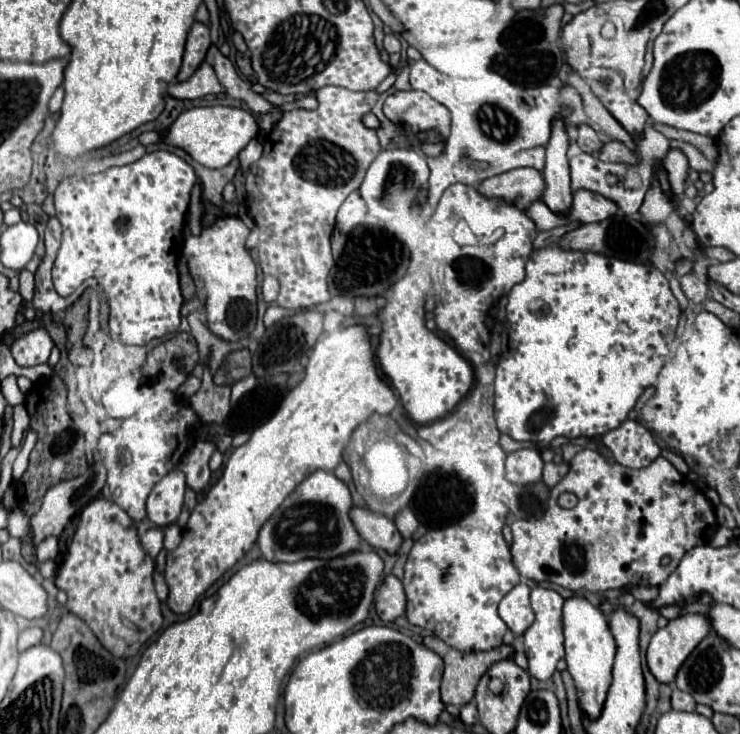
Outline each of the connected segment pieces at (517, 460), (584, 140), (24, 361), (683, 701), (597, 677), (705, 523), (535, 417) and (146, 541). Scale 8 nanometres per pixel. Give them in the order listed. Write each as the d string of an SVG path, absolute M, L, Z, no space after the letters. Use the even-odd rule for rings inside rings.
M521 448L517 452L511 452L505 462L505 476L511 484L535 484L541 480L543 472L543 460L539 450L535 448Z
M579 126L579 136L577 136L577 144L583 152L587 154L597 154L603 148L603 140L599 138L599 134L591 128L591 126Z
M43 328L27 332L11 344L13 358L19 366L37 366L47 362L51 348L53 348L51 338Z
M673 688L673 694L671 694L671 706L673 710L685 710L685 712L693 712L695 710L695 700L691 694L679 690L679 688Z
M571 596L565 598L563 604L563 630L565 630L567 670L575 680L581 712L585 712L589 718L597 718L603 708L607 688L611 684L611 670L617 650L615 640L609 632L609 622L599 612L599 608L593 606L589 600L585 600L583 596Z
M585 448L573 456L565 478L555 488L551 488L549 508L545 516L533 522L517 520L511 524L511 556L517 572L523 578L529 578L533 582L553 582L567 590L605 592L625 586L661 586L677 568L687 550L709 544L713 530L713 506L701 496L701 490L689 482L687 476L679 474L675 466L665 458L659 456L649 466L633 470L617 462L609 464L599 452ZM563 492L573 492L579 498L579 504L571 510L561 508L557 504L557 498ZM663 556L671 556L671 564L661 566Z
M559 246L533 250L531 258L527 260L525 280L513 286L509 294L509 304L507 304L507 320L505 320L507 352L501 354L501 360L496 365L495 377L495 420L497 420L499 432L509 434L517 442L535 442L539 448L547 448L549 442L557 436L563 436L569 440L575 440L579 436L593 438L593 436L603 436L607 430L617 428L627 418L627 414L633 410L643 390L655 384L659 370L667 362L671 342L675 338L679 314L681 314L681 308L669 288L669 280L655 266L633 264L633 262L609 258L609 256L595 254L595 252L563 250Z
M149 528L143 536L141 536L141 546L147 550L147 554L151 558L155 558L159 554L159 550L163 548L163 530L159 528Z

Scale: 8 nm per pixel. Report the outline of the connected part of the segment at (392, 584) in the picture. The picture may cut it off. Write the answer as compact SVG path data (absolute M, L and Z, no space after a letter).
M387 574L375 596L375 610L383 622L393 622L405 612L405 592L401 580Z

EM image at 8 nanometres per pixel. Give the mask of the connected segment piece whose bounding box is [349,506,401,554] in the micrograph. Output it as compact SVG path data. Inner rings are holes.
M353 506L349 516L351 516L351 522L355 524L355 530L359 532L359 536L371 548L377 548L377 550L381 548L381 550L387 550L389 554L393 554L397 548L401 548L401 534L387 516L377 514L369 508L359 508L359 506Z

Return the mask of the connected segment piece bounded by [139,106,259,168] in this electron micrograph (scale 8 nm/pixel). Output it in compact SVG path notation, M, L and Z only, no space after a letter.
M197 106L189 108L179 114L179 118L165 130L165 132L145 132L139 136L139 142L143 146L147 144L159 144L165 142L169 146L185 150L195 162L207 166L207 168L223 168L227 166L245 146L251 138L257 136L257 122L255 118L241 110L231 106Z

